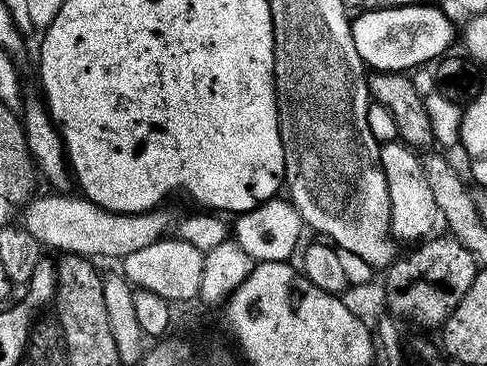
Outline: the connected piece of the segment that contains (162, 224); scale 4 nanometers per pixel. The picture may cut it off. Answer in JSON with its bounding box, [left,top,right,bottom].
[22,192,168,260]

